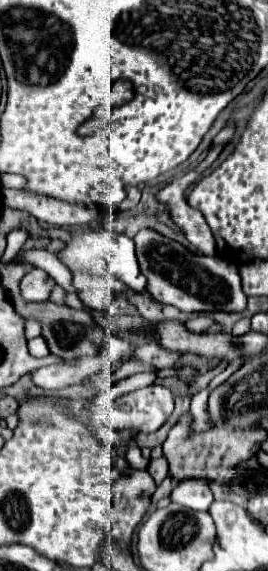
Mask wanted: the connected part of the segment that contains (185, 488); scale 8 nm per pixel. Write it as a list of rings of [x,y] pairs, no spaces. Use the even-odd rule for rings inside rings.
[[[182,480],[174,488],[170,500],[190,510],[208,510],[214,502],[214,494],[210,482],[206,480]]]

